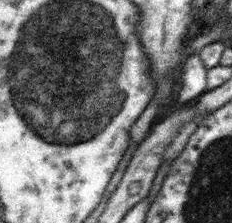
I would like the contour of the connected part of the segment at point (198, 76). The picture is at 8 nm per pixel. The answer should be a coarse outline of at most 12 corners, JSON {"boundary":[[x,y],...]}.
{"boundary":[[191,54],[181,66],[179,103],[206,93],[202,59]]}

